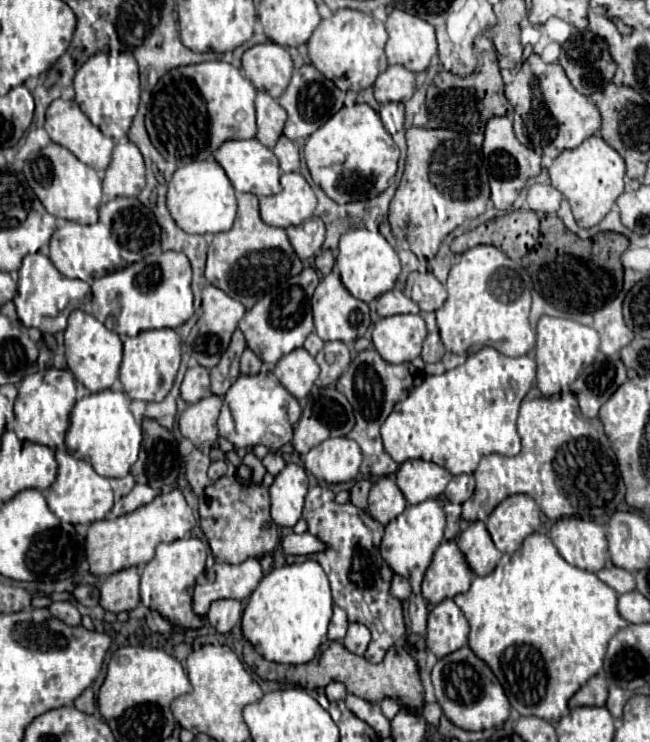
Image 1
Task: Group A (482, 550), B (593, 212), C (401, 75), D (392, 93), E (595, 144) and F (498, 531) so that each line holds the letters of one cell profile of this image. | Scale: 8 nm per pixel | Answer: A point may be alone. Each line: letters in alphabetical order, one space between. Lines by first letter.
A
B E
C D
F

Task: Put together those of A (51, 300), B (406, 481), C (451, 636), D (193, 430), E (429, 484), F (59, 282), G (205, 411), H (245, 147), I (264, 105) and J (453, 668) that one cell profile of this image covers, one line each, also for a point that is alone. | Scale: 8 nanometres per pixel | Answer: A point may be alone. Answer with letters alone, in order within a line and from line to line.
A F
B E
C
D G
H
I
J

